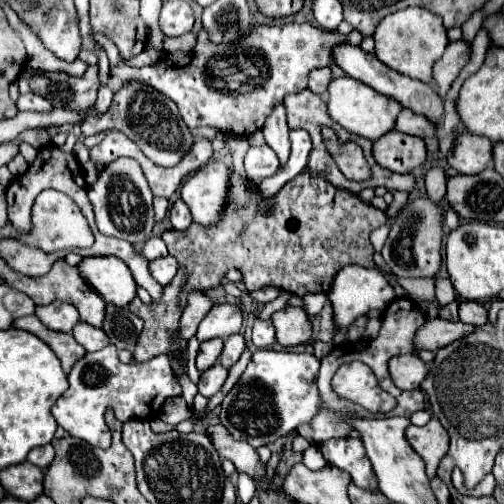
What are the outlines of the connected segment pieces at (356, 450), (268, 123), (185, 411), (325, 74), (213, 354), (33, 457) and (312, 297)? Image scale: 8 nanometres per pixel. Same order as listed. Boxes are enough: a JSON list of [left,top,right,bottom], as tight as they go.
[[319,438,377,490],[263,104,289,164],[159,396,195,424],[309,66,331,96],[197,338,223,372],[27,444,55,470],[302,293,328,316]]

